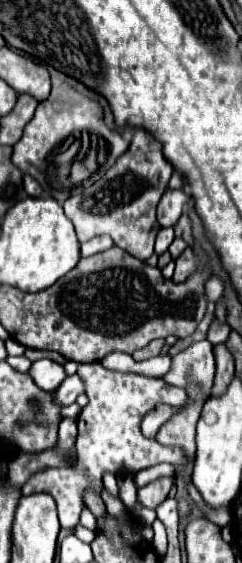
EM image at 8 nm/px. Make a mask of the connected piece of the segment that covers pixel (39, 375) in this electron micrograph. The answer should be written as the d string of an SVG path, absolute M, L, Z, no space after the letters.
M40 359L40 361L32 363L30 375L32 375L34 383L44 391L56 391L56 387L60 387L60 383L68 377L64 367L50 359Z

